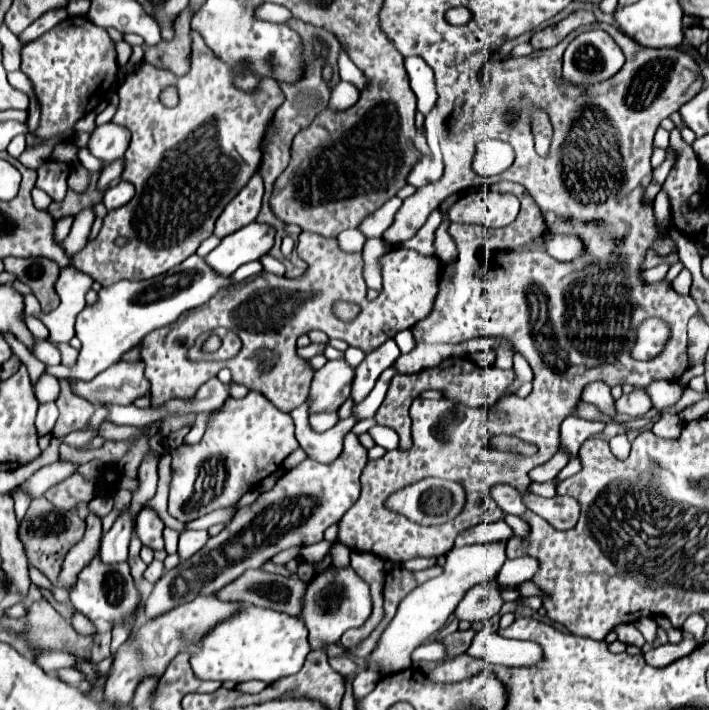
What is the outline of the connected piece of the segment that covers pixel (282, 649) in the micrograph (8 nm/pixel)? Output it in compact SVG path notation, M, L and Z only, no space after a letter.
M242 606L230 618L218 622L212 630L194 644L190 666L200 680L232 680L236 684L262 680L272 684L284 676L300 672L306 654L310 652L306 626L300 618L274 612L268 608Z

